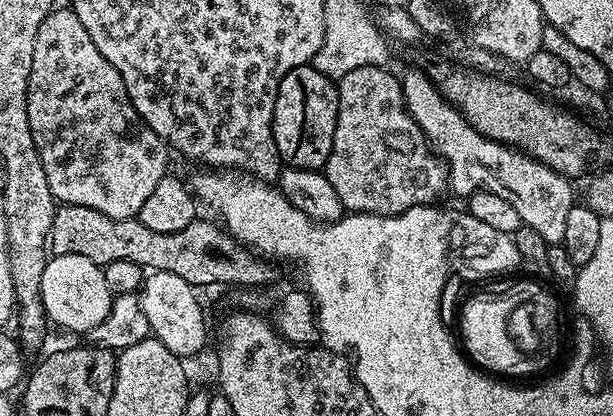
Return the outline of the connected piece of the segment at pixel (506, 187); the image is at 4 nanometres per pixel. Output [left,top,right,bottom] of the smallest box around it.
[401,70,573,245]

